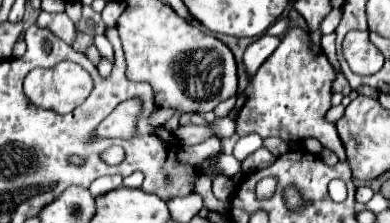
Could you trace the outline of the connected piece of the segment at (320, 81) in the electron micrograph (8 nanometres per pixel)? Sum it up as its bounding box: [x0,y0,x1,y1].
[236,26,346,160]

